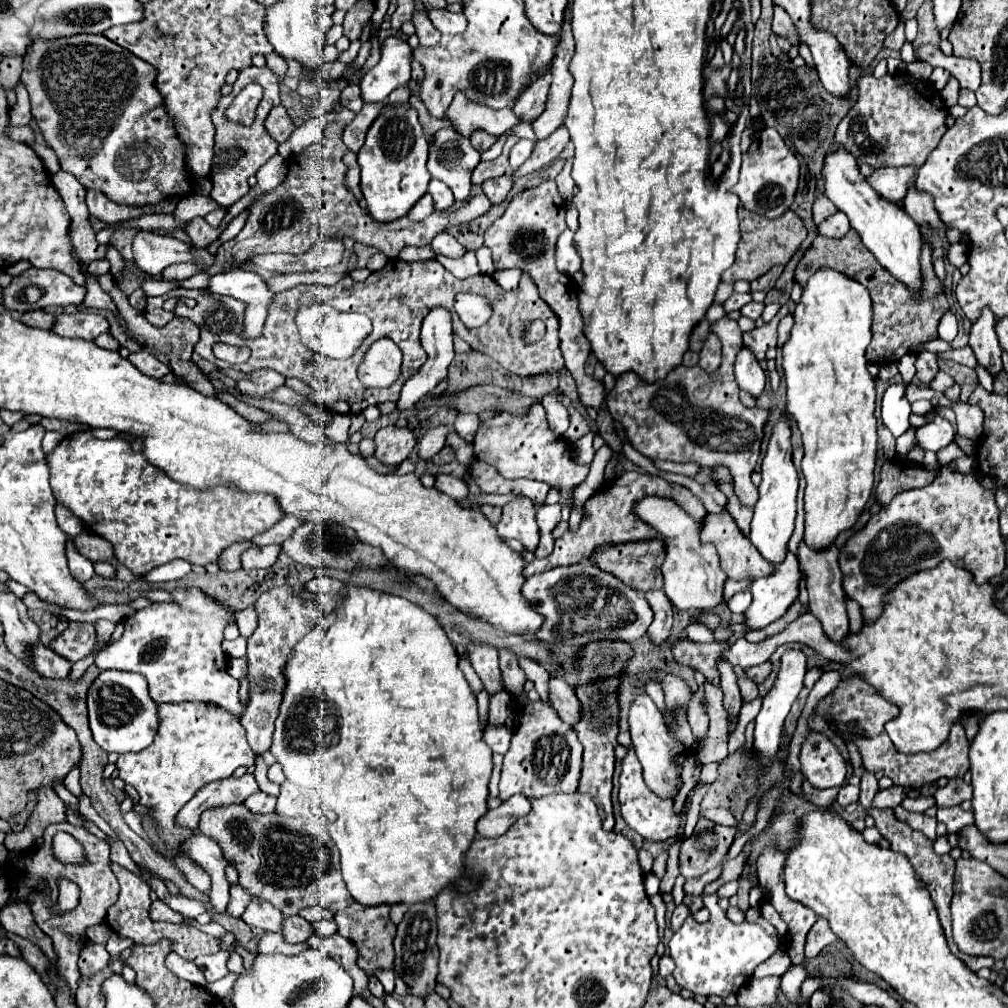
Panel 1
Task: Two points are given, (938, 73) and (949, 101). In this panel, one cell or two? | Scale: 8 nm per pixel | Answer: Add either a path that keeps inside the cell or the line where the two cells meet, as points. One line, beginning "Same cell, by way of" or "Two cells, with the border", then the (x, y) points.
Two cells, with the border (940, 92), (942, 92), (942, 89), (944, 89), (944, 87), (947, 85), (948, 79), (951, 76)

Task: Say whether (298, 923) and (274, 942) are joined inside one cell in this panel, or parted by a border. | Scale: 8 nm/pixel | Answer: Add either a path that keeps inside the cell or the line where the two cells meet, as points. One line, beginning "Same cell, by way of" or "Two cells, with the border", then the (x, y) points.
Two cells, with the border (281, 932), (281, 934), (284, 936), (284, 939), (288, 943), (296, 944), (307, 942)

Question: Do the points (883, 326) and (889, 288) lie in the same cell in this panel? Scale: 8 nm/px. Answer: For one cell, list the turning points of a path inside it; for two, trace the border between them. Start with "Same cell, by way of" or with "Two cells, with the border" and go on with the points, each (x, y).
Same cell, by way of (883, 321), (888, 310)

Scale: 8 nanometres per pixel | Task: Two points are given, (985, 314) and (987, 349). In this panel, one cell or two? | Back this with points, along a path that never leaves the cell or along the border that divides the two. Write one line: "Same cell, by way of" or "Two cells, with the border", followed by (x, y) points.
Same cell, by way of (985, 332)

